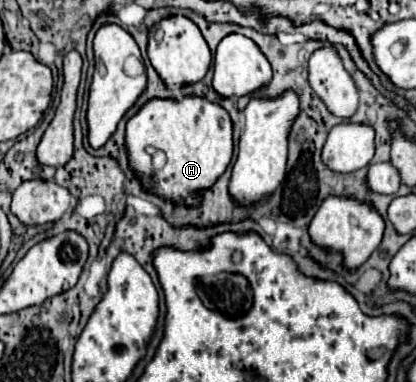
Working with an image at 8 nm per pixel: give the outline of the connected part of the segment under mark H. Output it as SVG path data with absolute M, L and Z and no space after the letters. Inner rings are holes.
M185 97L181 101L151 99L127 121L125 145L129 169L145 189L145 183L151 177L151 155L147 153L147 147L161 149L167 155L167 163L159 171L159 197L179 207L199 207L203 201L201 193L211 189L231 163L231 131L229 113L215 103L209 103L205 97Z

